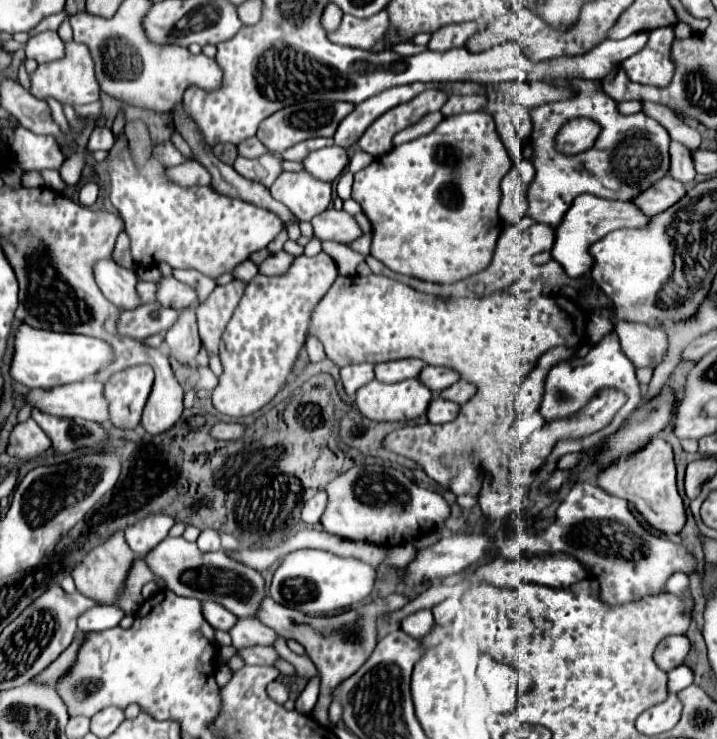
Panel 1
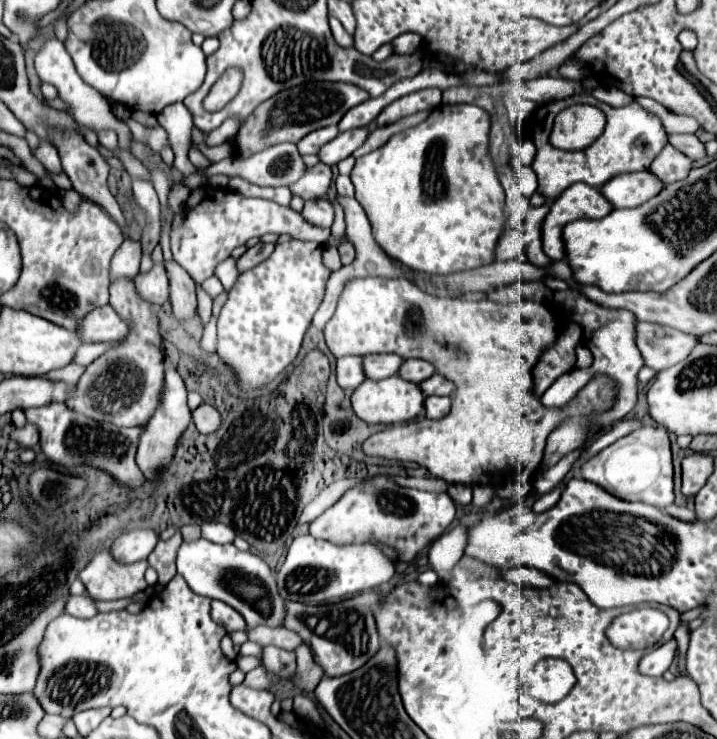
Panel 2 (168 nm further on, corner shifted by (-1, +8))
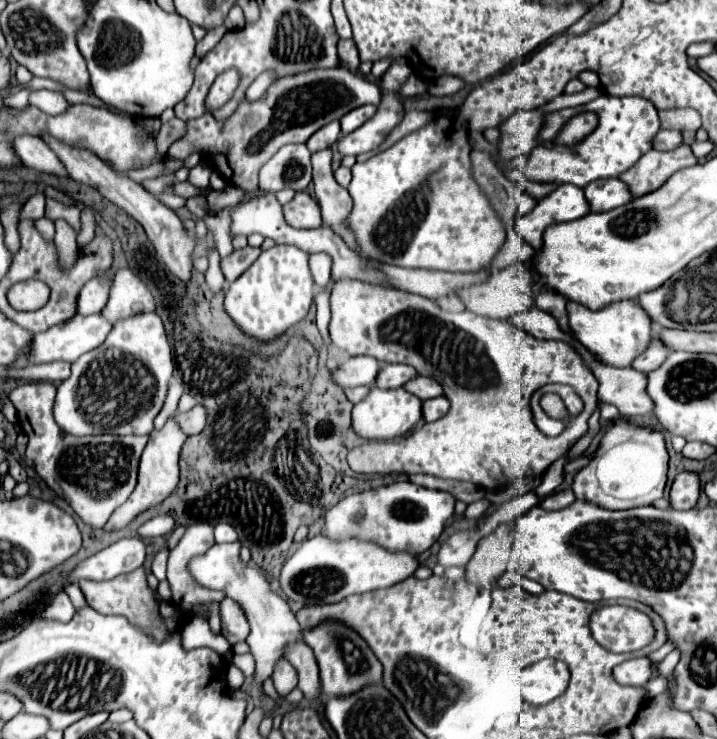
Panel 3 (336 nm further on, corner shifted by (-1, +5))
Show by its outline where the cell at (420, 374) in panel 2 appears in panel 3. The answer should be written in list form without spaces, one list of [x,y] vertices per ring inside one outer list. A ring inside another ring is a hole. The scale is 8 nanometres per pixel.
[[[382,364],[376,380],[374,380],[374,386],[378,388],[384,388],[384,390],[390,390],[390,388],[402,388],[408,380],[412,380],[416,376],[414,368],[406,366],[406,364]]]

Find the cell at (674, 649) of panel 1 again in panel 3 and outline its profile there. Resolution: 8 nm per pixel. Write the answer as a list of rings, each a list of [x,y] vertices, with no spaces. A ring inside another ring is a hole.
[[[632,658],[612,668],[612,678],[624,686],[644,686],[652,676],[652,666],[646,658]]]

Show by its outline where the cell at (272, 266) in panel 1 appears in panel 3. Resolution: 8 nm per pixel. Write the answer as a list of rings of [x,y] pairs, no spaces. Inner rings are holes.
[[[246,246],[246,248],[240,248],[240,250],[234,250],[230,256],[222,258],[220,260],[220,268],[224,272],[224,278],[228,284],[232,284],[244,270],[248,270],[254,260],[260,256],[262,248],[252,248],[252,246]]]

